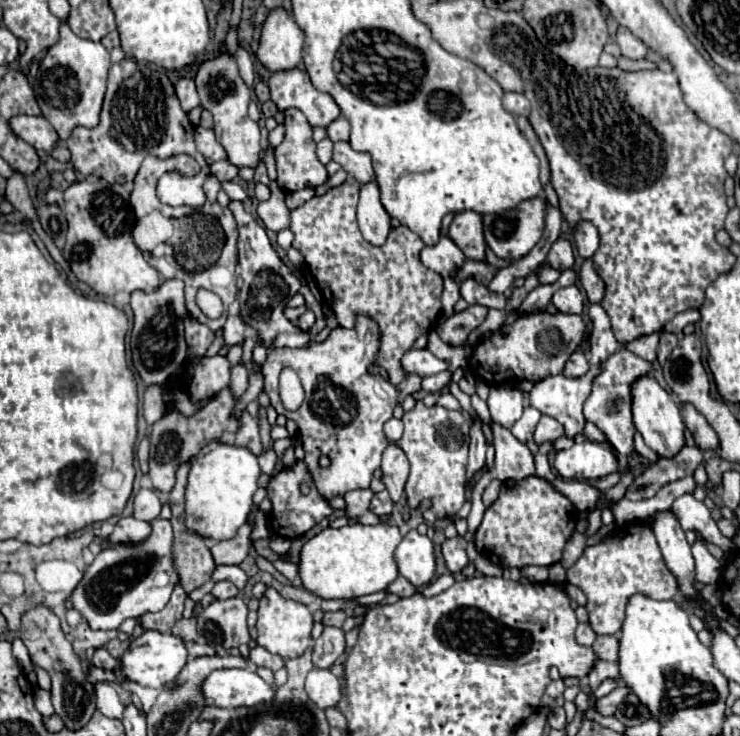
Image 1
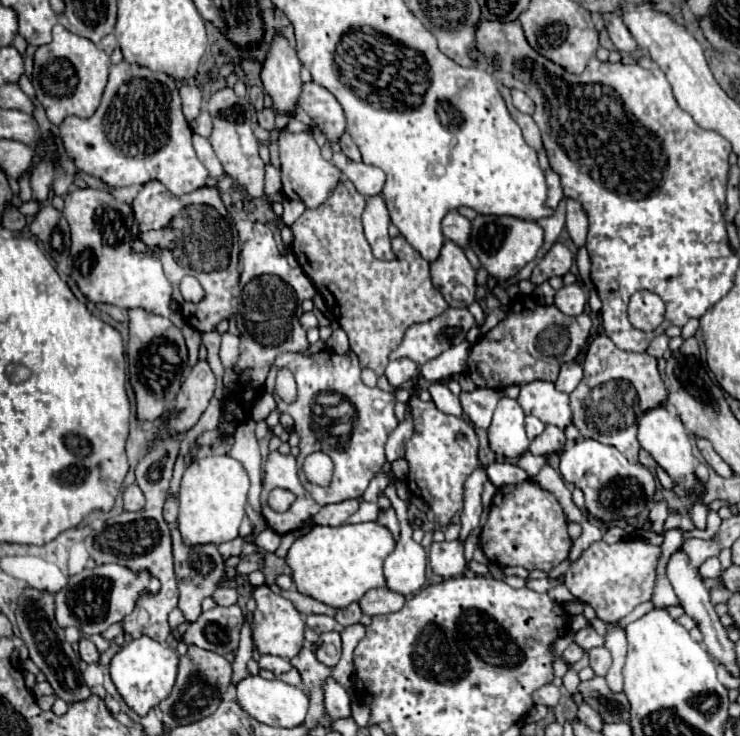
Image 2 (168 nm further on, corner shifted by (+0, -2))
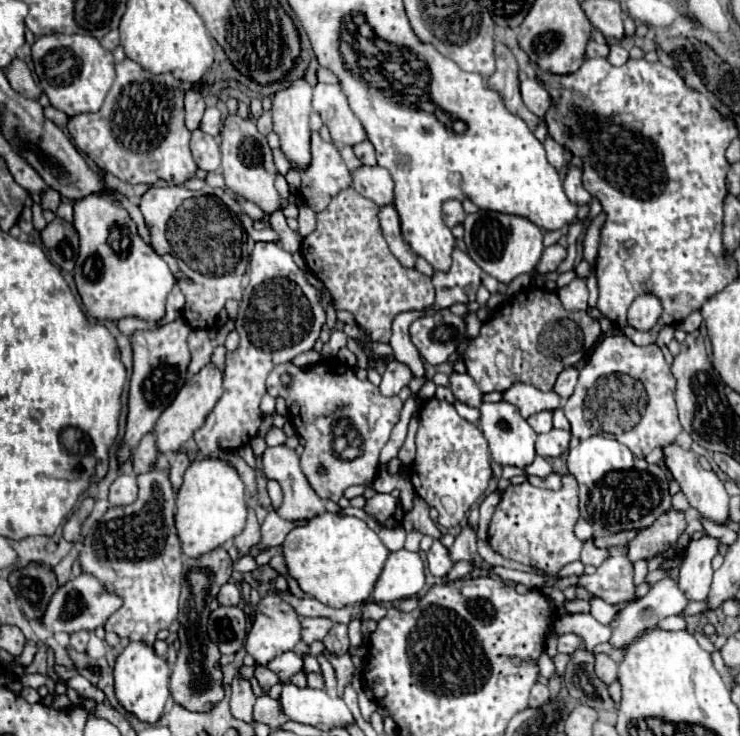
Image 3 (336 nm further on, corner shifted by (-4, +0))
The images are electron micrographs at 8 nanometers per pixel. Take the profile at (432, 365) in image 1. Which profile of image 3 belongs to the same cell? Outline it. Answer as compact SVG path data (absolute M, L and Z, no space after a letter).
M389 361L379 389L383 395L397 395L405 385L409 385L411 379L413 379L413 375L407 365L403 365L399 361Z

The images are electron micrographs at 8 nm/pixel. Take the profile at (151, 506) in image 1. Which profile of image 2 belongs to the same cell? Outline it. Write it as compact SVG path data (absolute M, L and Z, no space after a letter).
M133 483L123 491L123 507L125 511L141 511L145 505L145 497L141 495L141 489Z

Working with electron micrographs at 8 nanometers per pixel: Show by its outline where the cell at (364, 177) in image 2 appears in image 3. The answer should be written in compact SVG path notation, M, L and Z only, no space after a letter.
M361 165L351 173L351 177L355 191L375 201L379 207L393 203L393 179L385 167Z

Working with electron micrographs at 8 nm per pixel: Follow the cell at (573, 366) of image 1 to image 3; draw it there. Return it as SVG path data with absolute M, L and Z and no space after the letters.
M565 367L563 371L561 371L561 375L557 377L557 383L555 383L555 391L563 397L563 399L567 399L571 393L573 393L573 389L575 389L575 385L577 385L577 369L575 367Z

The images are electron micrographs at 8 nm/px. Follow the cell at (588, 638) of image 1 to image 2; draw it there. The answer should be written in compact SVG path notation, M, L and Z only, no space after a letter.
M571 643L571 645L563 651L563 661L571 667L573 663L577 663L577 661L583 657L583 653L585 653L585 651L583 651L577 643Z

